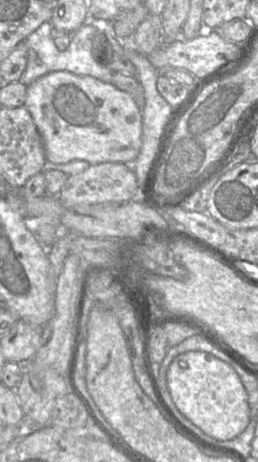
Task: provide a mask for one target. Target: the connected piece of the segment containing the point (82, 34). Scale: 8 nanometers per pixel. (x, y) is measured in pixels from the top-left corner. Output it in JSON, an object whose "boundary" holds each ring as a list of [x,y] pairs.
{"boundary":[[[46,21],[24,41],[27,48],[27,66],[20,82],[29,86],[36,79],[54,71],[68,71],[77,76],[91,76],[105,83],[112,83],[113,72],[97,62],[92,53],[92,40],[98,32],[93,25],[83,24],[71,34],[71,41],[66,50],[60,51],[54,43],[56,33],[50,21]]]}

